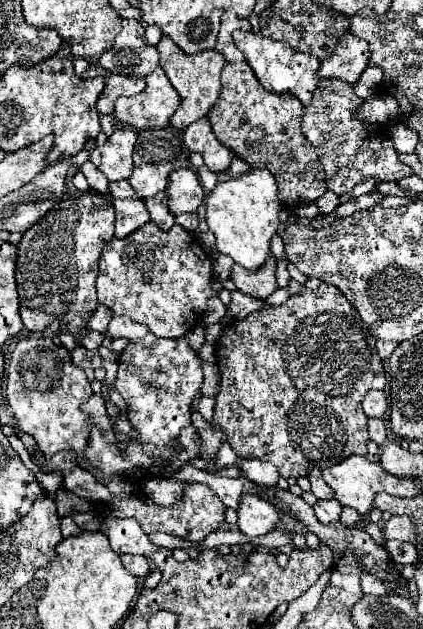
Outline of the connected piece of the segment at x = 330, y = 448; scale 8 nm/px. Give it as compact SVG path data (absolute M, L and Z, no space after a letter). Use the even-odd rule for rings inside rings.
M309 278L305 282L305 288L301 290L301 294L291 296L287 302L279 304L279 306L269 306L257 312L251 312L245 318L235 318L231 320L223 332L221 338L215 344L215 356L217 356L217 366L219 366L219 374L221 374L221 382L219 382L219 394L217 394L217 404L215 404L215 414L213 414L213 422L219 424L227 438L231 448L237 452L239 458L259 458L259 460L267 460L273 466L277 466L279 474L283 478L299 478L299 476L307 476L311 472L311 468L319 468L319 470L329 470L335 464L343 462L347 456L353 454L367 454L367 416L361 408L363 396L369 390L383 390L387 380L385 380L385 370L381 364L381 358L375 352L375 336L369 332L367 324L361 320L361 316L357 314L357 310L347 302L347 298L343 296L343 292L339 288L335 288L333 284L321 282L317 278Z

